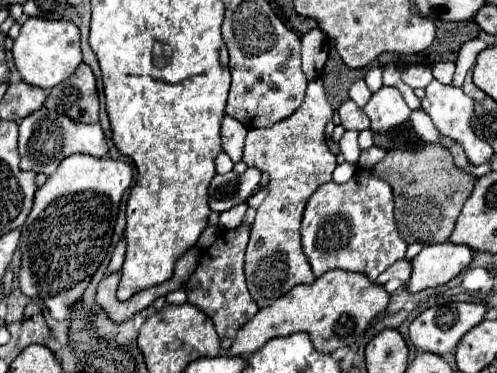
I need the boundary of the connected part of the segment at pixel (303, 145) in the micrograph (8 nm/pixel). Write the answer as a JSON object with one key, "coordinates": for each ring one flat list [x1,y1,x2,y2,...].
{"coordinates":[[313,80,307,86,305,100,289,118,269,128,251,128,245,138,243,160,247,166,255,166,269,174,269,194,257,208,257,216,251,228,251,238,245,254,245,276,253,300,259,308,269,306,275,298,287,294,297,284,313,284,309,260,301,248,299,224,307,198,317,186,331,180,337,166,335,156,325,144,325,124,333,118,333,108,325,98,321,80]]}

